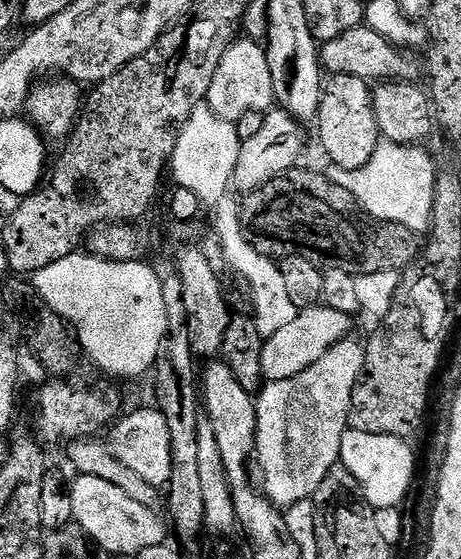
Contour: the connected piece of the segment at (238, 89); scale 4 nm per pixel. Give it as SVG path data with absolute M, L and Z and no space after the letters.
M237 38L226 49L218 65L218 73L214 73L214 81L210 81L206 106L218 117L236 124L246 113L254 110L267 113L273 110L275 103L276 94L274 81L270 77L267 50L255 39Z

